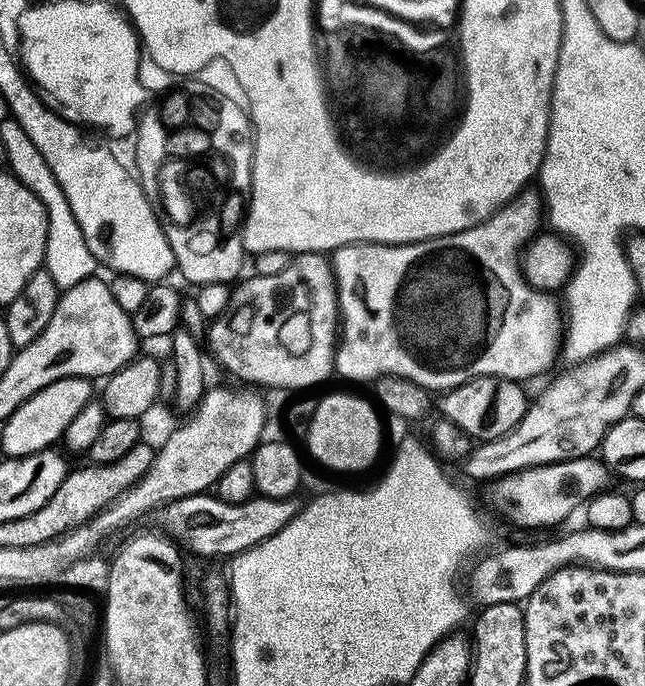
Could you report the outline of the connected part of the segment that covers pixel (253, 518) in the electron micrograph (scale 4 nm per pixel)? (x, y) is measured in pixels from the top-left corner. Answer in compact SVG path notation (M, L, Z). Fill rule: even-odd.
M200 493L167 505L166 532L171 539L180 540L186 549L198 556L228 560L267 543L296 520L302 511L302 504L297 500L294 496L280 500L260 496L240 505L222 503L213 495Z

